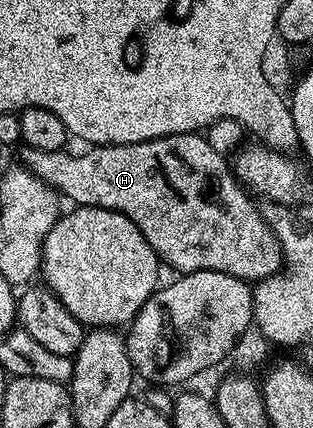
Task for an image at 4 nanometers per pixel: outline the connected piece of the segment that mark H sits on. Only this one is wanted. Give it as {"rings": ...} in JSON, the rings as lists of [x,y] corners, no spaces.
{"rings":[[[185,132],[184,134],[172,134],[164,138],[156,138],[155,140],[145,140],[144,142],[136,142],[135,144],[104,144],[101,146],[90,146],[79,156],[73,156],[70,150],[61,152],[49,152],[48,150],[36,150],[35,148],[27,148],[25,146],[17,149],[21,167],[27,168],[36,178],[40,178],[48,187],[53,188],[59,197],[71,200],[71,205],[81,206],[83,208],[107,208],[113,212],[124,214],[131,222],[138,227],[140,234],[144,234],[144,238],[148,242],[148,246],[152,246],[152,250],[158,255],[159,261],[163,265],[166,264],[170,268],[175,268],[178,274],[194,271],[218,271],[224,274],[235,276],[238,279],[247,282],[257,282],[259,280],[267,280],[270,276],[277,276],[283,271],[284,261],[282,259],[282,247],[280,242],[274,236],[274,231],[270,229],[270,223],[267,222],[261,207],[257,208],[253,204],[251,193],[247,189],[241,187],[232,171],[231,165],[228,163],[227,157],[223,153],[217,152],[213,143],[205,135],[197,132]]]}

